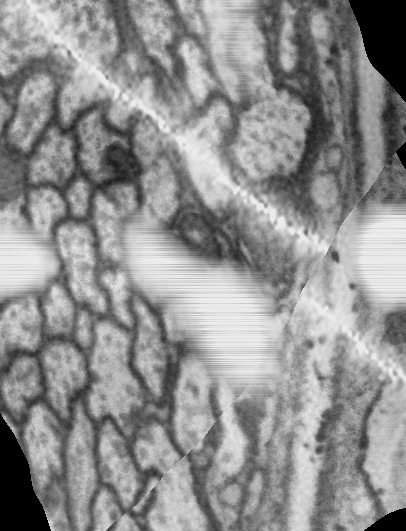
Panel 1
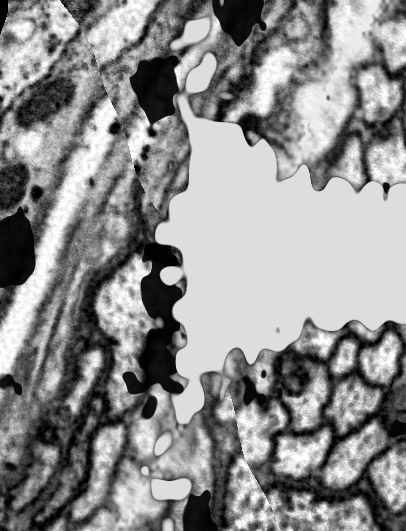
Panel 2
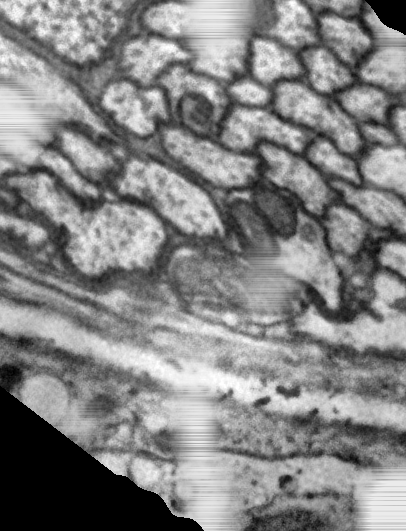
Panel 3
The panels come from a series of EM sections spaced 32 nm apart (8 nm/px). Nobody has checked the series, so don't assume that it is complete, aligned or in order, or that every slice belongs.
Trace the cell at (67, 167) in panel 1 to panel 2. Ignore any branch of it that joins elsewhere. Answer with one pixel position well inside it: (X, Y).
(353, 402)

